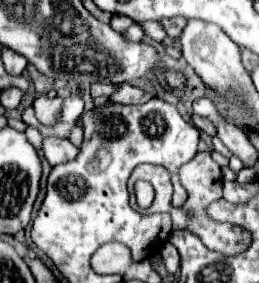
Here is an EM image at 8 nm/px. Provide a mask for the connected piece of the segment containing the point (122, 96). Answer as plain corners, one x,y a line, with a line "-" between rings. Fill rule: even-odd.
120,84
118,92
110,96
110,102
118,102
118,104
142,104
142,90
130,84

